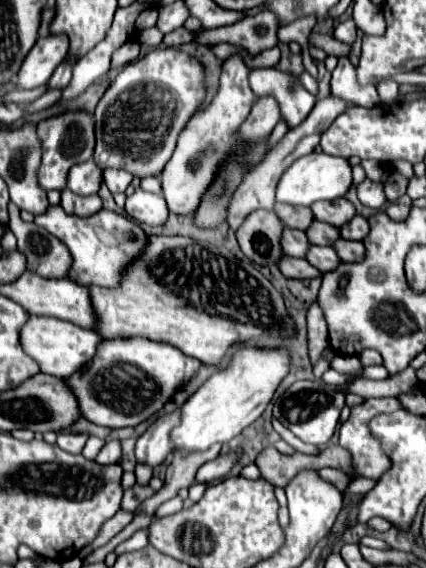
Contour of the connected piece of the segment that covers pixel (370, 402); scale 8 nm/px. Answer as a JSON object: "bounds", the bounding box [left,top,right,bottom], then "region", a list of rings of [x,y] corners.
{"bounds":[339,397,401,479],"region":[[[379,397],[379,399],[365,399],[361,405],[351,409],[349,419],[339,429],[339,445],[351,453],[351,467],[353,467],[351,479],[359,479],[359,477],[377,479],[377,477],[381,477],[379,473],[389,467],[389,459],[385,457],[385,453],[381,453],[381,447],[377,445],[377,441],[373,441],[367,423],[369,423],[369,417],[373,417],[377,413],[399,409],[399,407],[401,407],[401,403],[395,397]]]}

